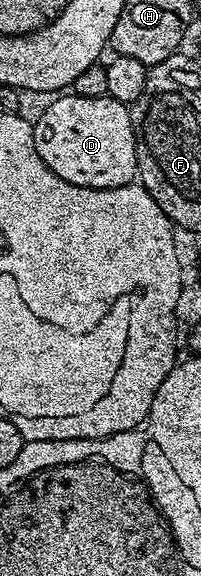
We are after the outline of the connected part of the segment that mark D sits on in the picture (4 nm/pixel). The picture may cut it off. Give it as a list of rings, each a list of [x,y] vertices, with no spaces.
[[[65,94],[57,97],[33,123],[33,144],[43,165],[47,165],[51,173],[63,177],[63,181],[80,187],[126,187],[128,183],[134,182],[137,174],[137,142],[129,120],[130,108],[108,97],[92,99]]]

